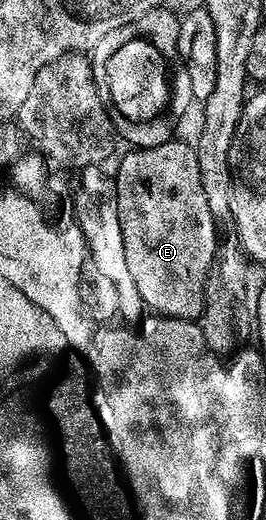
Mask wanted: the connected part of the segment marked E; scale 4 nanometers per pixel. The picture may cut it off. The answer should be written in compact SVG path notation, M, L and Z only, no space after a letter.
M166 141L163 145L154 147L137 147L132 149L121 159L121 164L117 167L117 216L119 217L119 229L123 233L123 253L127 253L127 273L131 273L131 278L135 280L135 289L139 289L139 297L150 312L161 317L171 319L191 319L196 320L200 316L205 304L205 282L207 273L211 269L211 261L215 257L215 249L219 242L219 223L213 218L211 205L207 205L207 193L203 193L203 181L199 173L199 157L197 148L190 143L173 143Z

